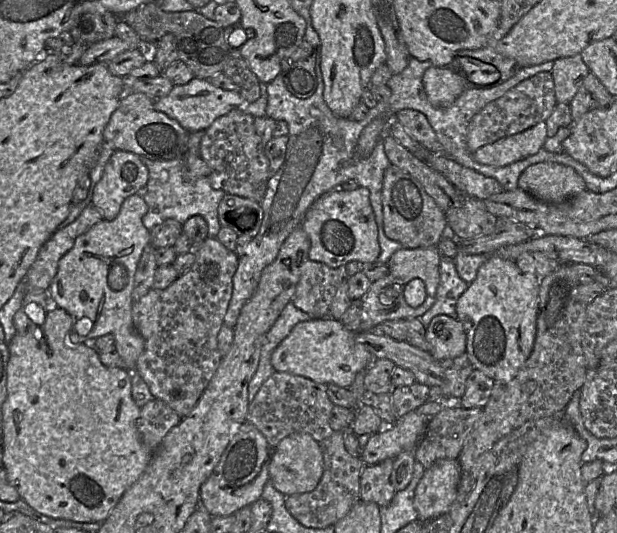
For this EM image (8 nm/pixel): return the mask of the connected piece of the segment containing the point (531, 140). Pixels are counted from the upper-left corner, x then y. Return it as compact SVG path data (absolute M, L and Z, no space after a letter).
M543 121L523 132L480 147L473 153L473 158L485 165L507 166L535 155L544 146L546 139L547 126Z

